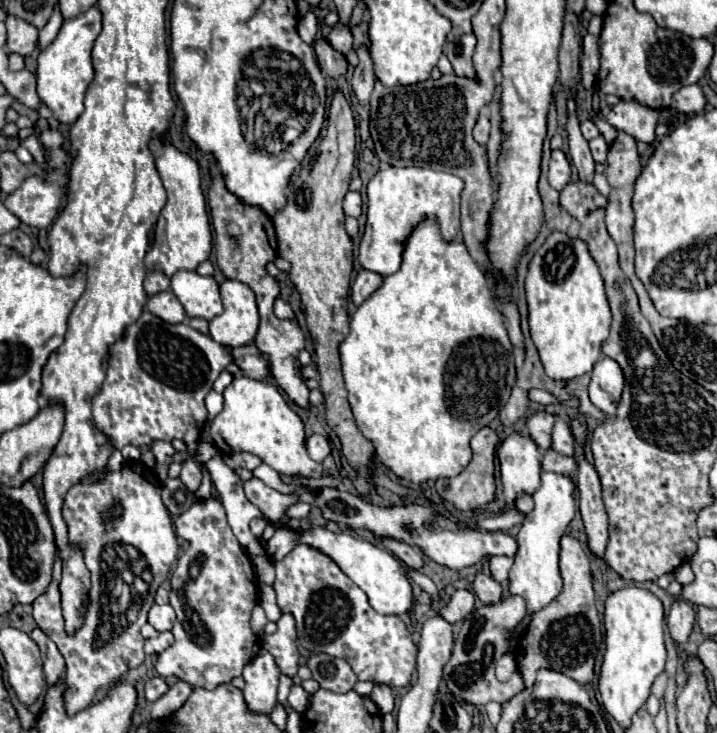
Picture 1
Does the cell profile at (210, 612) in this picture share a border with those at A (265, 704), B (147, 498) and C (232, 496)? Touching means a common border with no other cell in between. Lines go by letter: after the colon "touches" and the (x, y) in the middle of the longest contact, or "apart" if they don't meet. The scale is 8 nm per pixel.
A: touches (249, 661)
B: touches (173, 565)
C: touches (232, 531)

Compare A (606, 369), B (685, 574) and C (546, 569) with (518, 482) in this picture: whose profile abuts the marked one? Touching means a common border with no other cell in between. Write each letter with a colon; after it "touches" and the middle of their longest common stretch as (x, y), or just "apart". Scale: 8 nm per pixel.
A: apart
B: apart
C: touches (539, 484)

